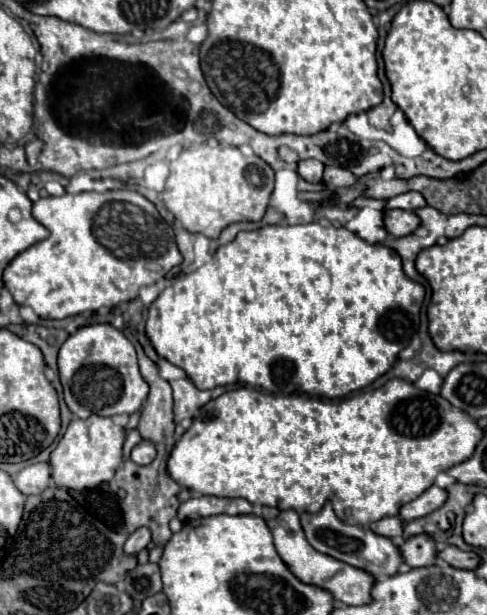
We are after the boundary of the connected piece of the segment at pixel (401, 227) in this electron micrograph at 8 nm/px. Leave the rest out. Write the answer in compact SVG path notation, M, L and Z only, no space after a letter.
M384 210L384 228L392 236L408 236L420 226L420 218L408 210Z

